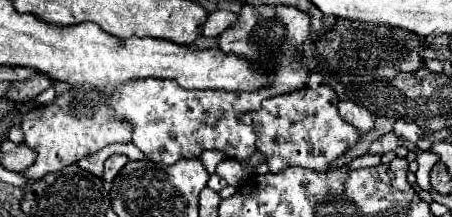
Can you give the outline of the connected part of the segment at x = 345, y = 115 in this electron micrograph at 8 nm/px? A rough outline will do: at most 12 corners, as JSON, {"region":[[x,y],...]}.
{"region":[[339,102],[341,118],[359,132],[373,128],[373,114],[359,104]]}

